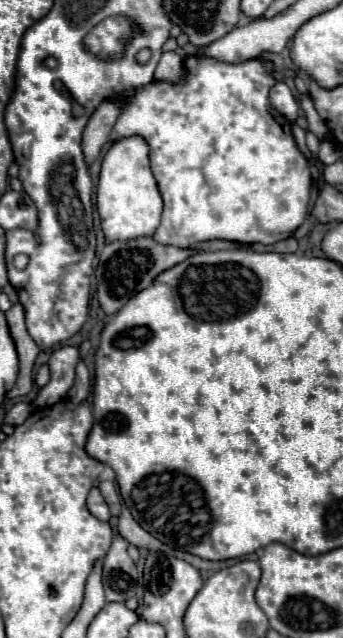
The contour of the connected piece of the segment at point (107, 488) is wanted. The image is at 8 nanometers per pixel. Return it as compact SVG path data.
M102 480L102 482L98 484L98 490L100 490L100 494L104 496L106 504L110 506L110 512L112 512L114 516L118 516L118 514L120 514L120 496L118 496L118 492L116 492L114 482L112 482L112 480Z

